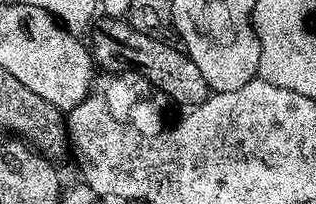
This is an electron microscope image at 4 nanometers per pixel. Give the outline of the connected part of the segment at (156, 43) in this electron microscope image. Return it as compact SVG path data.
M104 16L102 20L89 33L91 55L100 70L139 73L150 79L158 89L165 91L172 101L187 107L194 107L207 100L209 90L204 77L201 76L201 70L182 48L174 49L173 46L166 45L166 40L137 31L130 20L108 16Z

